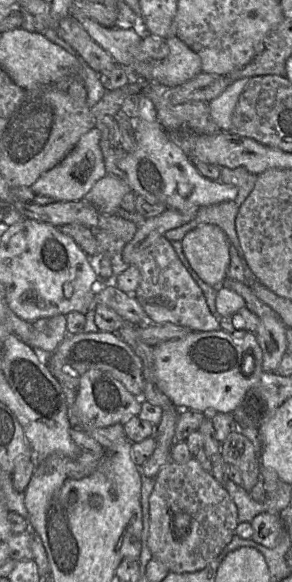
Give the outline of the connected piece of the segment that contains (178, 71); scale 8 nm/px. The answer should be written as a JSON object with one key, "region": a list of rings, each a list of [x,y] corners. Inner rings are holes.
{"region":[[[177,36],[166,38],[166,43],[169,47],[169,53],[164,59],[154,62],[150,79],[142,79],[138,75],[135,75],[135,73],[133,73],[133,79],[155,81],[171,88],[187,82],[202,72],[202,61],[200,56],[198,53],[189,48],[186,43]]]}

